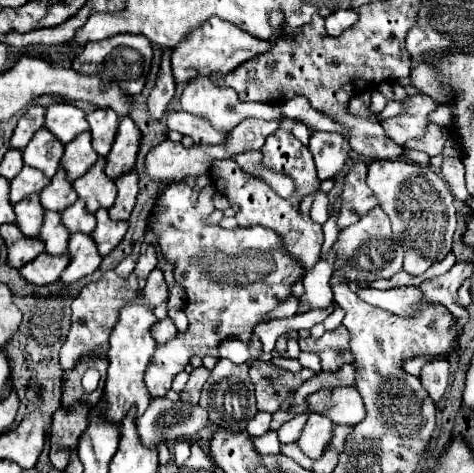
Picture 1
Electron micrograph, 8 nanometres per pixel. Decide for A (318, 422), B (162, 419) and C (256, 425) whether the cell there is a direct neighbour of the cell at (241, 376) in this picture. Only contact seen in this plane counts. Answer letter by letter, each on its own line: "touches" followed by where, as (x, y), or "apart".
A: apart
B: touches (206, 413)
C: touches (252, 418)

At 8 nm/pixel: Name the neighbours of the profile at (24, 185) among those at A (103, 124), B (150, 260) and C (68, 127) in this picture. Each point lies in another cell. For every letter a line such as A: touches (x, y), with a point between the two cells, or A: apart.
A: apart
B: apart
C: apart

